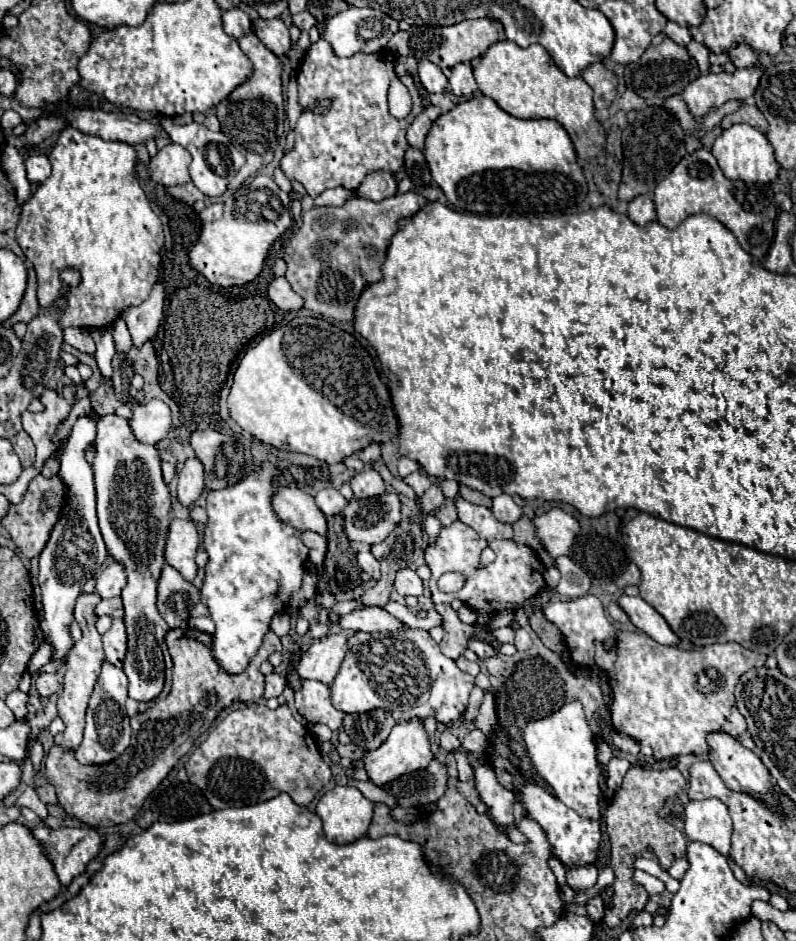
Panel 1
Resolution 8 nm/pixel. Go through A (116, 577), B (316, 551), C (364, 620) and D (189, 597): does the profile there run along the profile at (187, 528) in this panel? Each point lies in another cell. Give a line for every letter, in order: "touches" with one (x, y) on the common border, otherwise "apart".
A: apart
B: apart
C: apart
D: touches (179, 572)

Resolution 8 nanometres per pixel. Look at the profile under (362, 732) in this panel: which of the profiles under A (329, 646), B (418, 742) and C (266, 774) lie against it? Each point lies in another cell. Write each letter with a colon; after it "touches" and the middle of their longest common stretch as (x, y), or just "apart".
A: apart
B: touches (383, 741)
C: apart

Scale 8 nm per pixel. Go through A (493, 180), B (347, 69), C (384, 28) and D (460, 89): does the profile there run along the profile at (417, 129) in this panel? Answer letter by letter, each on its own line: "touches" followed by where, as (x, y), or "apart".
A: touches (428, 130)
B: touches (409, 125)
C: apart
D: apart

